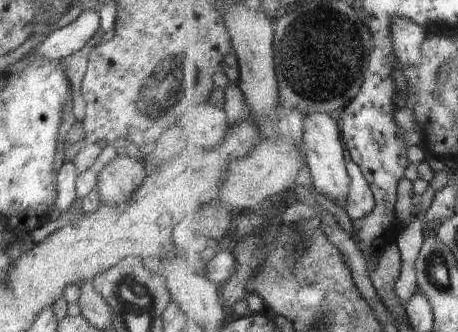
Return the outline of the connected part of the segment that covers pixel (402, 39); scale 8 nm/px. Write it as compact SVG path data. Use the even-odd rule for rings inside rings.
M395 18L395 50L398 51L399 65L418 67L423 60L423 44L426 29L409 18Z

